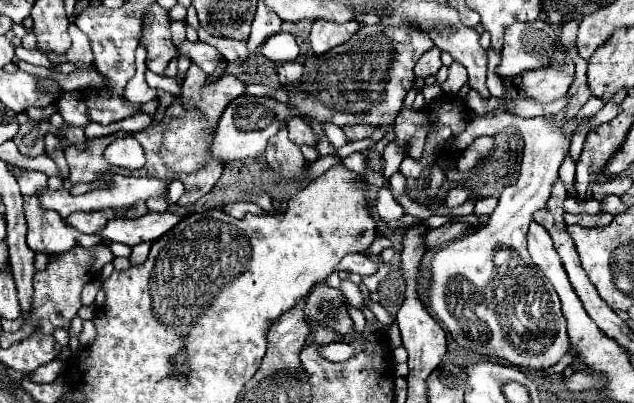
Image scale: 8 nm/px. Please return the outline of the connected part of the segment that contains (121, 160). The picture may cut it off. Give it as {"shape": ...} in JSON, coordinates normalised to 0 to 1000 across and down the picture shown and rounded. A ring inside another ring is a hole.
{"shape":[[[211,340],[180,345],[164,375],[164,395],[180,414],[199,414],[208,424],[227,414],[227,375]]]}

